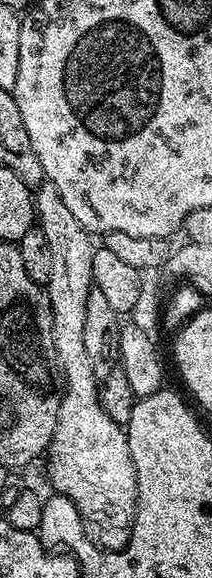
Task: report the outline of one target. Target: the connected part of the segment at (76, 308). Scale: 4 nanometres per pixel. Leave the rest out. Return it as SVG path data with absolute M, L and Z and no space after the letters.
M42 183L35 189L35 217L39 222L39 228L43 231L43 235L47 235L47 243L51 246L52 270L51 279L47 286L49 294L49 302L51 303L51 311L53 312L53 338L55 339L55 349L57 351L57 363L61 367L63 374L63 392L61 394L61 406L59 407L59 423L55 425L55 435L51 439L47 450L47 462L49 461L49 481L53 484L51 487L53 493L62 493L67 499L71 499L71 503L75 503L75 507L79 511L79 515L85 524L85 532L89 534L89 538L96 544L101 546L105 551L116 551L126 545L133 534L133 524L135 523L135 515L137 514L137 476L135 475L135 463L131 459L131 447L129 446L128 432L119 423L115 423L115 419L111 419L111 415L107 413L104 406L101 405L101 390L99 388L98 374L94 373L91 367L91 359L87 355L87 350L83 344L83 326L87 320L87 295L93 289L93 276L91 275L91 259L93 258L93 250L95 248L94 238L79 223L79 219L75 219L75 215L71 215L71 210L67 207L67 203L63 203L63 195L59 195L59 191L55 186Z

